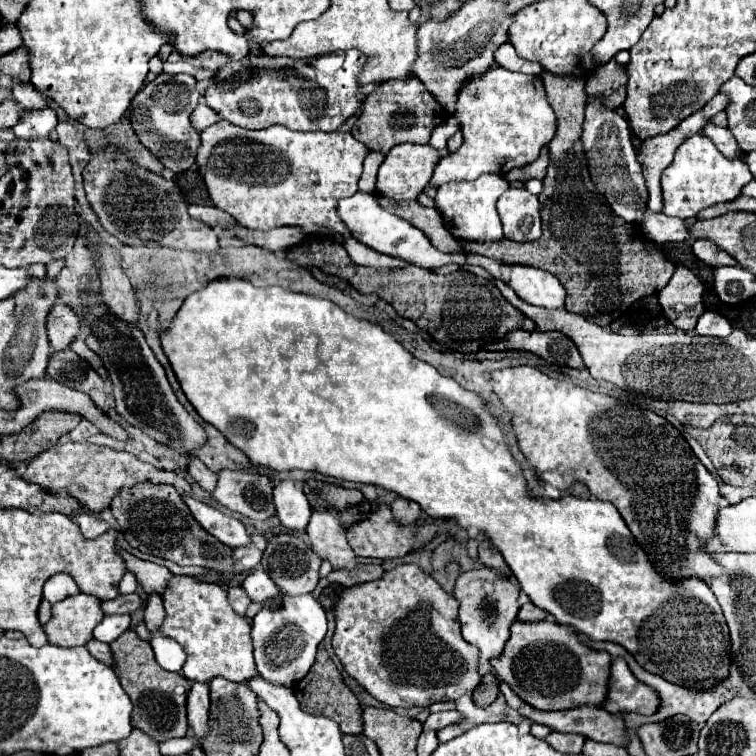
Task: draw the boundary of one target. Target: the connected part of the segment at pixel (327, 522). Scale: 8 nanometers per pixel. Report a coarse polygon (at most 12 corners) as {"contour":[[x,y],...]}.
{"contour":[[314,511],[306,533],[312,551],[334,569],[358,559],[332,511]]}

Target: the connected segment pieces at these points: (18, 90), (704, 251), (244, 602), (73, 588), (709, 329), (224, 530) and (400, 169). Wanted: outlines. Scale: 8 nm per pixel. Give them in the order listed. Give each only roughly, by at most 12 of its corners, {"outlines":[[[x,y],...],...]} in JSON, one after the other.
{"outlines":[[[12,81],[12,95],[24,109],[48,103],[32,83]],[[708,239],[692,243],[692,251],[704,263],[738,265],[736,259]],[[228,587],[228,601],[238,615],[246,615],[250,597],[242,587]],[[66,573],[50,577],[44,599],[58,603],[80,593],[76,581]],[[706,311],[694,329],[698,335],[728,337],[726,317]],[[182,495],[192,517],[228,547],[250,543],[230,513]],[[396,145],[378,171],[376,195],[416,199],[442,155]]]}

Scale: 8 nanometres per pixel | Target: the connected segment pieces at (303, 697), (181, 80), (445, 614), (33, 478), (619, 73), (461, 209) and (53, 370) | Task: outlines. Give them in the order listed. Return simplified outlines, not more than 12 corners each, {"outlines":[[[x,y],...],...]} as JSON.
{"outlines":[[[318,649],[292,687],[306,713],[330,717],[342,733],[362,733],[360,701]],[[162,73],[130,103],[140,143],[174,173],[196,163],[192,75]],[[414,563],[342,589],[332,649],[388,707],[474,691],[456,597]],[[92,443],[54,445],[24,479],[104,511],[140,481],[186,487],[180,473]],[[612,59],[586,81],[586,95],[614,111],[626,99],[626,69]],[[502,175],[446,183],[436,207],[456,239],[500,241]],[[70,349],[54,351],[48,373],[90,395],[102,411],[104,379]]]}

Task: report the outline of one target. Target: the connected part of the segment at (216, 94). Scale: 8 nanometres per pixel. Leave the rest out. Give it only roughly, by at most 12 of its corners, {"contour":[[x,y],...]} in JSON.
{"contour":[[252,51],[204,99],[244,129],[338,131],[366,59],[336,73]]}

